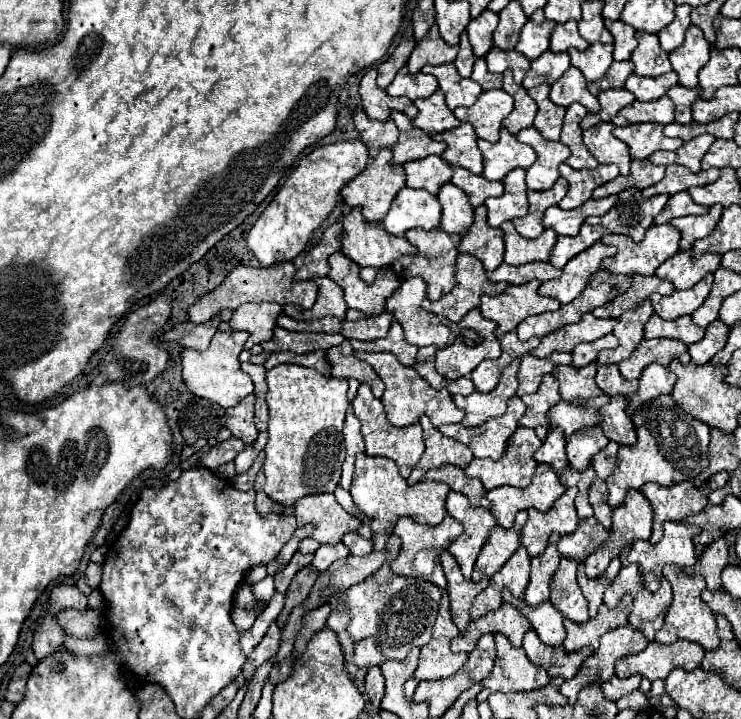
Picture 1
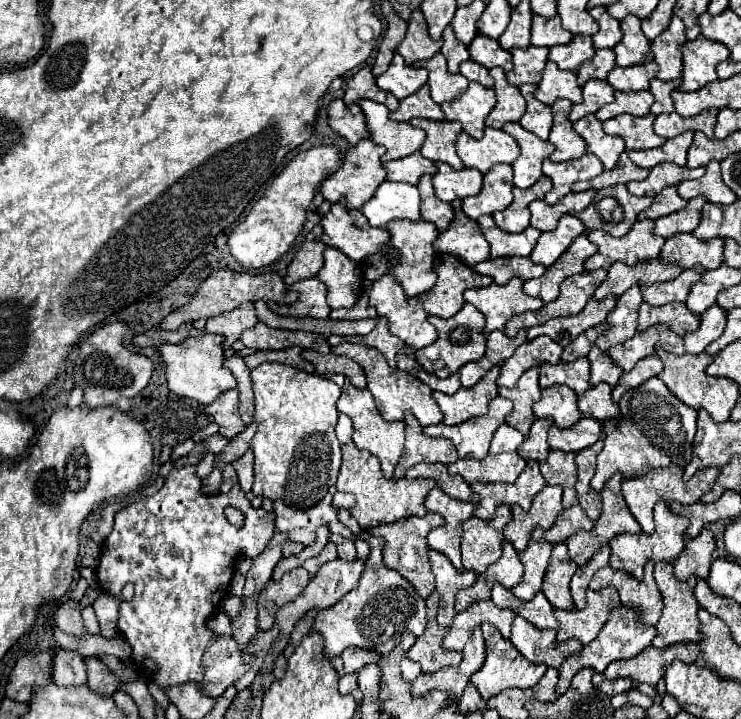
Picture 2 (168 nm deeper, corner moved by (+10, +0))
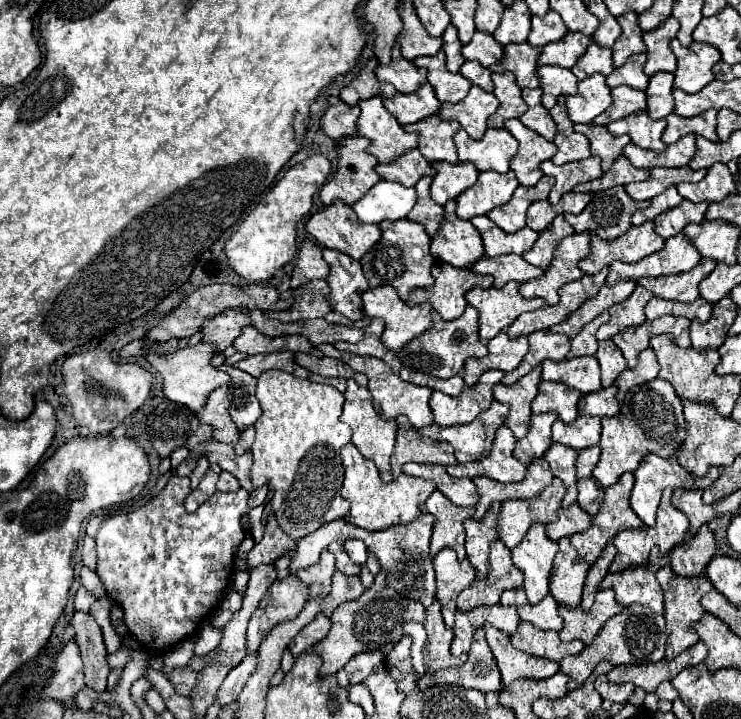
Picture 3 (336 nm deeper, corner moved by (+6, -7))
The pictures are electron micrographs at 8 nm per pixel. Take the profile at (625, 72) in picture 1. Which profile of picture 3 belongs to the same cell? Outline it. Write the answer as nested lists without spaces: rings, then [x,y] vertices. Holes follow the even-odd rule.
[[[596,43],[590,45],[590,51],[586,51],[586,55],[582,55],[582,59],[578,59],[578,63],[572,67],[572,73],[584,81],[586,77],[594,75],[594,73],[602,73],[602,75],[610,75],[614,71],[612,65],[612,51],[598,47]]]

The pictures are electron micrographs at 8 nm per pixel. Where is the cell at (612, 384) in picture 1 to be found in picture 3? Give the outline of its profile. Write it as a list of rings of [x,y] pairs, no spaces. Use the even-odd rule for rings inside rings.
[[[598,341],[596,359],[602,369],[602,387],[614,385],[616,377],[626,369],[626,359],[612,341]]]

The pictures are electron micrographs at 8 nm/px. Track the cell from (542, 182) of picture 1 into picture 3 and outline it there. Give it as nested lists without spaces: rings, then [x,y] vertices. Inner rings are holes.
[[[508,119],[506,131],[510,131],[520,143],[516,157],[510,161],[510,169],[514,169],[520,185],[534,187],[542,177],[540,163],[556,155],[556,145],[542,139],[542,135],[530,131],[528,127],[524,127],[520,119]]]

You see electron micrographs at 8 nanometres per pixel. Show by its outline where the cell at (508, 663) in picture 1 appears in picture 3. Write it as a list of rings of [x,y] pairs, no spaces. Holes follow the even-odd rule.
[[[484,625],[488,645],[502,675],[502,689],[516,679],[548,679],[560,671],[560,665],[548,659],[526,655],[512,647],[510,637],[492,625]]]

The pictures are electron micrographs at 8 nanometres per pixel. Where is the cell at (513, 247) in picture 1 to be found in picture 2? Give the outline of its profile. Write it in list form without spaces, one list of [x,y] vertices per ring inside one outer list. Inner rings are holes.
[[[480,216],[478,224],[480,224],[484,238],[490,244],[490,258],[530,256],[530,252],[536,246],[538,236],[540,236],[540,232],[532,226],[528,226],[524,232],[518,232],[518,234],[504,232],[494,224],[492,216]]]

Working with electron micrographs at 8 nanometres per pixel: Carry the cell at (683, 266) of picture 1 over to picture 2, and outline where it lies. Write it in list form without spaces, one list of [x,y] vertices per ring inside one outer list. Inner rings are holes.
[[[694,234],[670,236],[660,252],[664,262],[676,262],[682,268],[702,266],[704,270],[714,270],[722,264],[724,240],[698,240]]]

